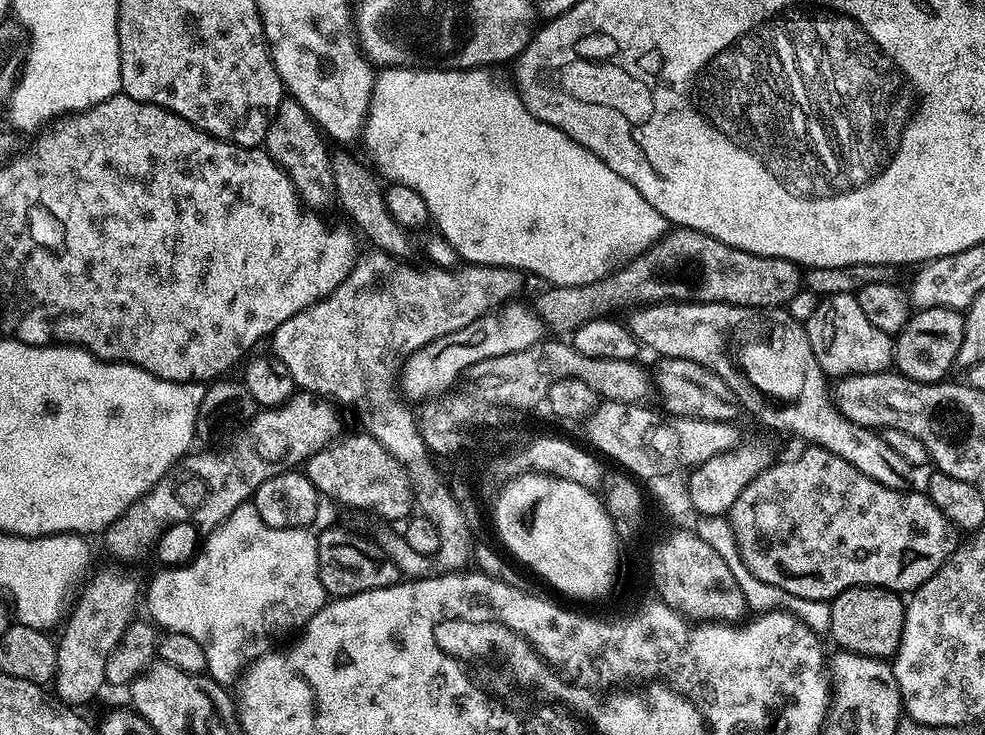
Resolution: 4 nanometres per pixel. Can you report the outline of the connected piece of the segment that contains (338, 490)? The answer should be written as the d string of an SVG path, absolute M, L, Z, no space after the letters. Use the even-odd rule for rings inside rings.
M340 434L329 441L306 461L306 475L321 497L337 500L348 508L373 508L388 520L405 519L404 504L400 495L405 495L406 480L395 467L388 468L390 457L387 450L367 434L346 436Z

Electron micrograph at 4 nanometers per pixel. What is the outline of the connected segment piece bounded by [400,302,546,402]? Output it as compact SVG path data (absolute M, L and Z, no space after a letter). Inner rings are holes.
M520 302L502 303L491 312L470 322L470 326L462 326L462 330L454 330L454 334L446 334L419 348L414 355L405 360L401 369L401 393L409 401L424 401L428 397L447 392L483 359L498 358L499 355L511 354L514 350L526 350L544 340L546 323L543 317L536 312L535 307L528 305L527 308L524 304L516 303Z

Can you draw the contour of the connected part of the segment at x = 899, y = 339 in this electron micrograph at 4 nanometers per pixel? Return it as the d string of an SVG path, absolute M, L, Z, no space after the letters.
M922 308L913 311L906 326L895 333L892 358L895 371L923 384L939 384L956 364L963 340L964 317L955 308Z

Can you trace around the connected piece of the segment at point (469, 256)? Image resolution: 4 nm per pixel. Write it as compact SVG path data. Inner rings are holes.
M401 66L381 67L376 72L376 81L372 87L372 98L368 107L368 121L364 124L362 138L368 142L369 148L381 168L389 177L389 181L410 186L410 190L418 190L422 199L426 201L431 223L437 224L439 235L454 246L457 257L472 266L495 266L498 268L517 268L519 272L537 276L540 280L548 280L549 285L561 288L562 286L582 286L593 284L602 272L608 272L608 267L616 267L617 260L632 256L635 252L645 252L652 244L657 244L669 231L668 220L654 210L650 203L644 203L642 194L622 178L622 174L614 174L602 158L598 158L581 144L575 144L562 130L534 118L530 110L522 102L522 98L504 80L495 76L491 67L476 68L443 68L439 66Z

